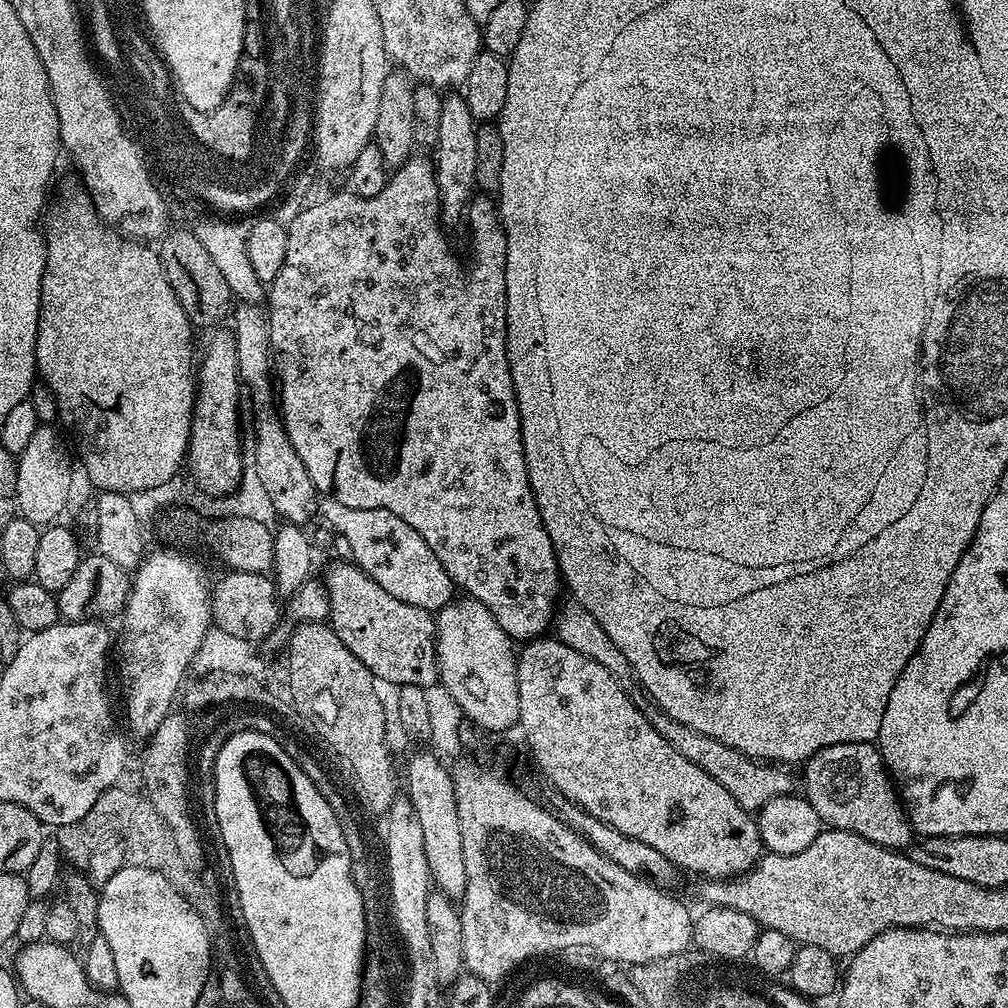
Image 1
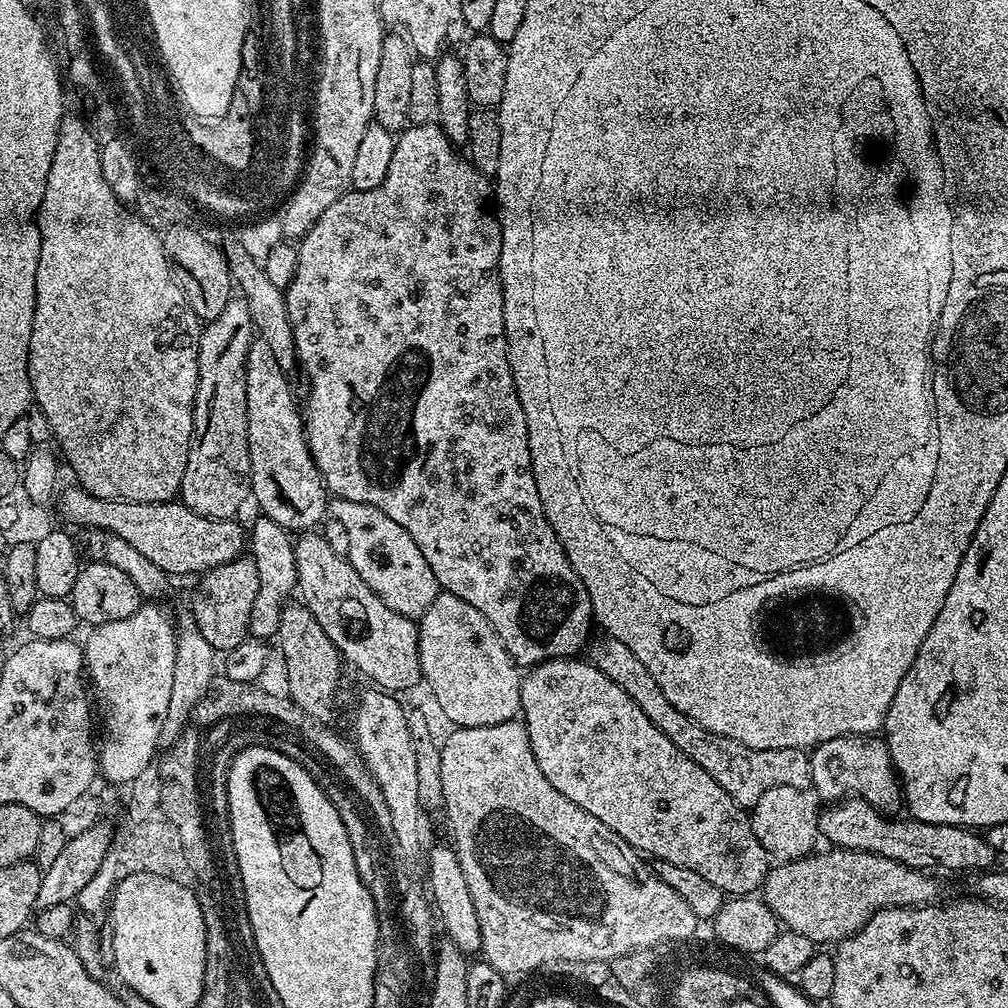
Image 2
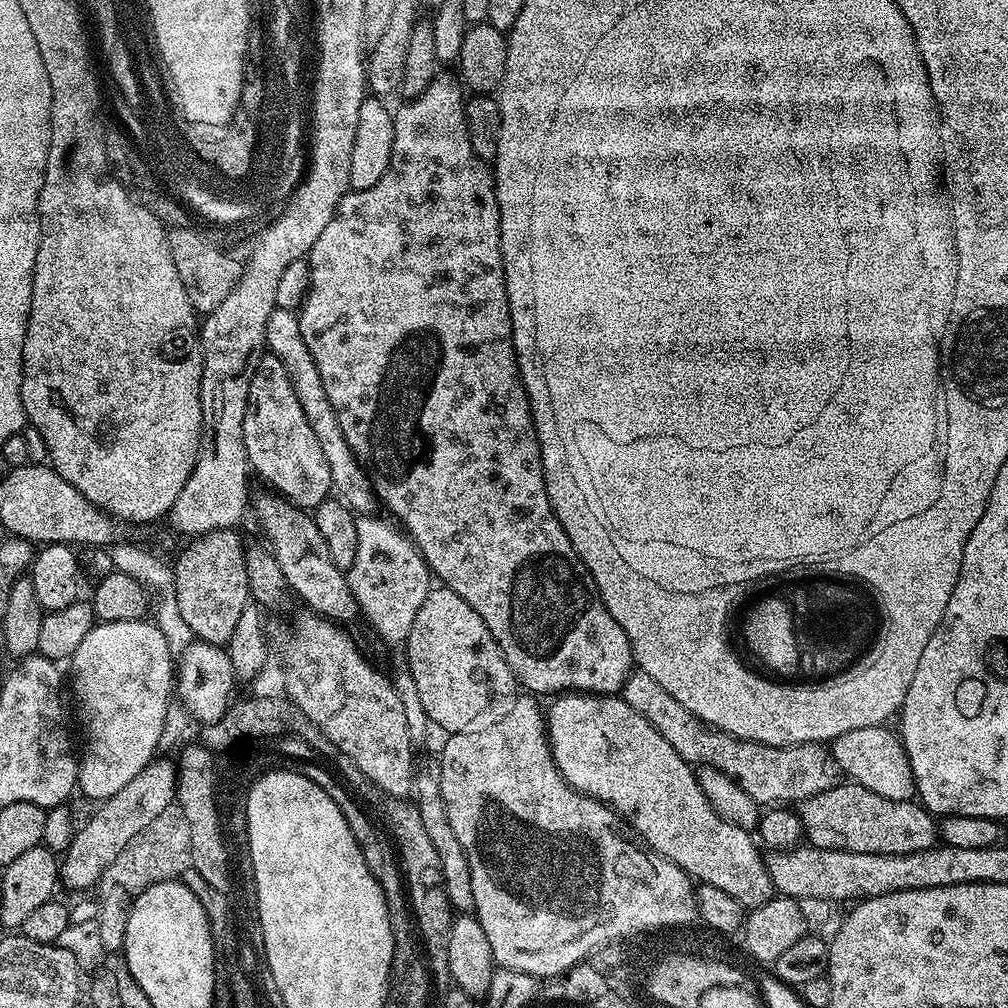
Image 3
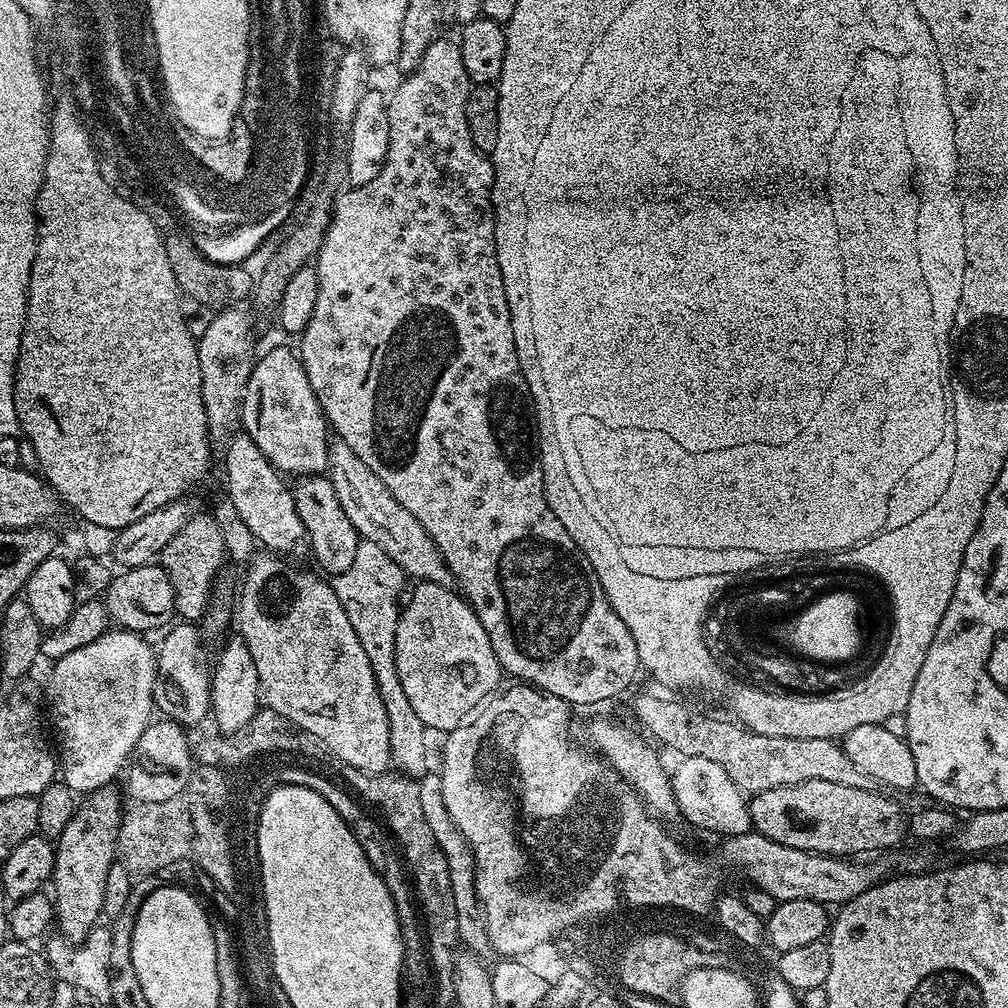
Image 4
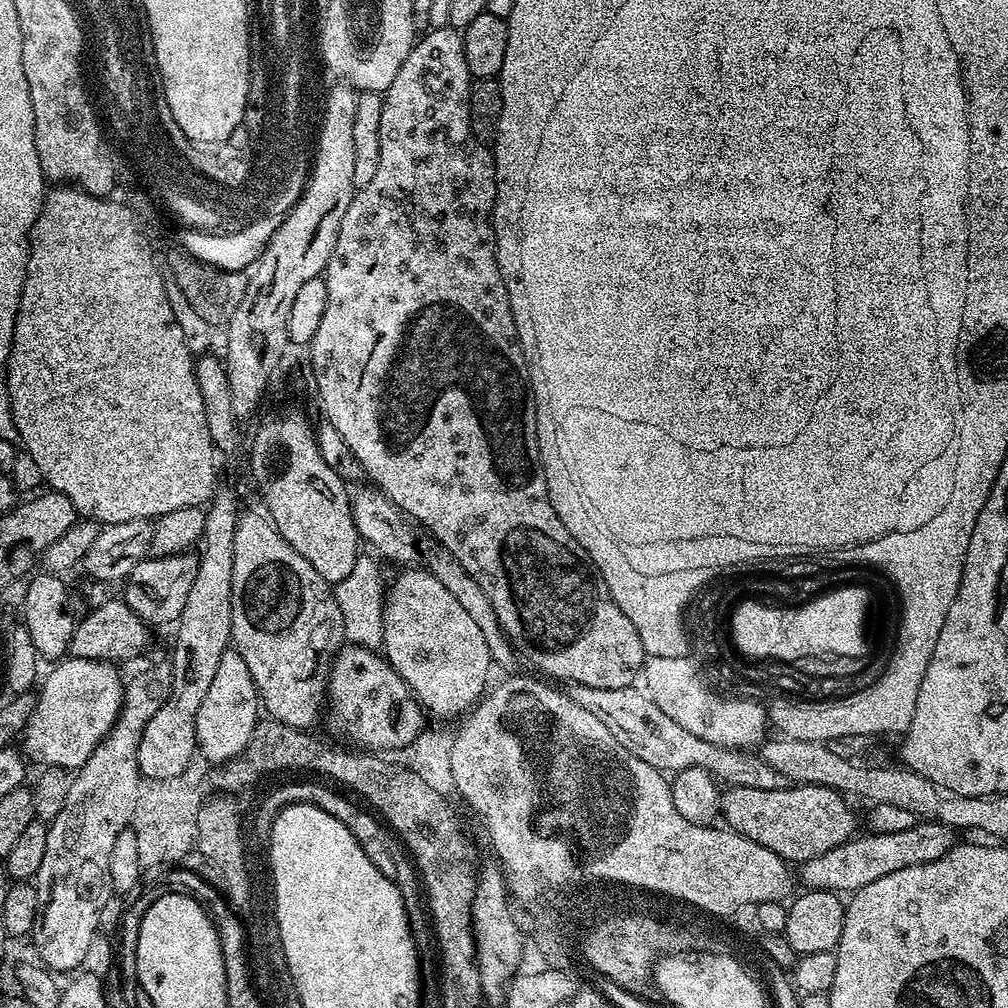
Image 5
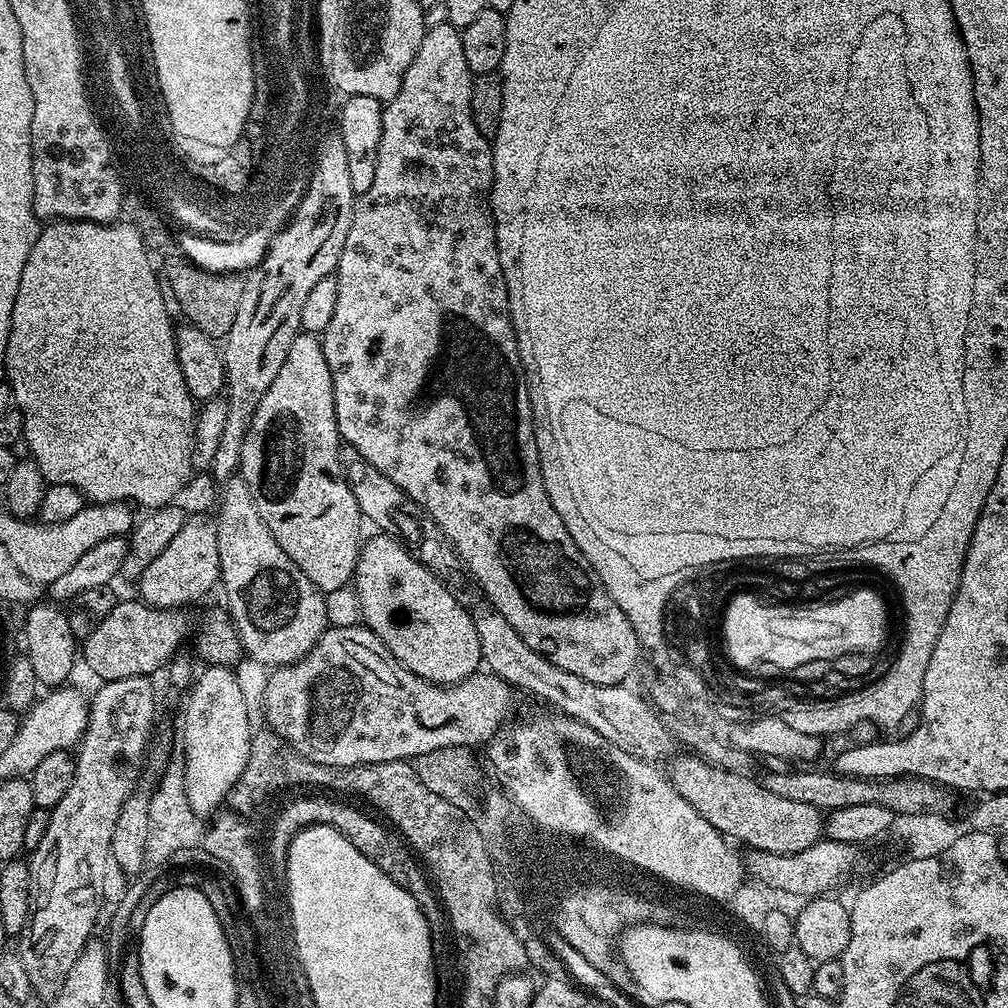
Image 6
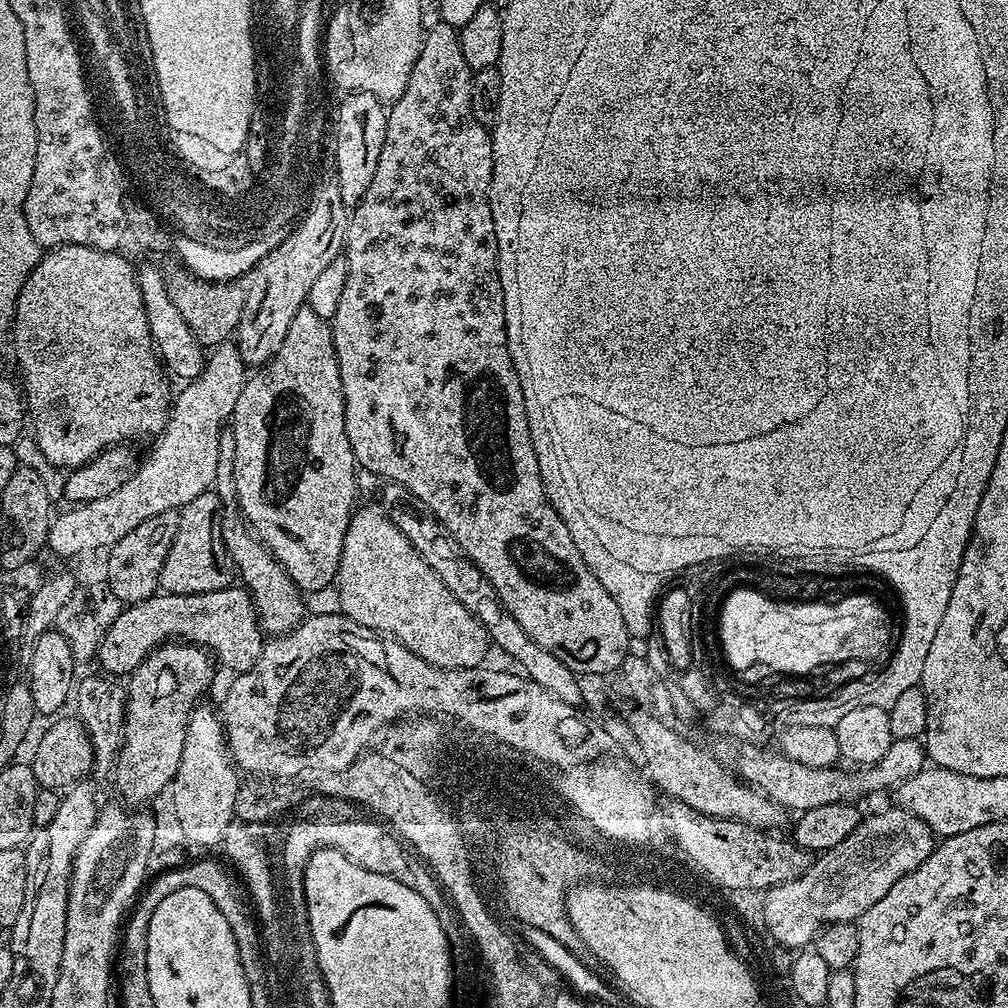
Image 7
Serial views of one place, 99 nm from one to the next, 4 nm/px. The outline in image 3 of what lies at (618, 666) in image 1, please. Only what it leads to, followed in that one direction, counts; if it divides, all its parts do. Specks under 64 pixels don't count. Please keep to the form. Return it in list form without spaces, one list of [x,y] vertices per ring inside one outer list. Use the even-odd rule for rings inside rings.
[[[629,672],[622,695],[630,710],[638,710],[638,714],[642,714],[642,718],[646,718],[646,722],[650,722],[650,726],[654,726],[654,730],[658,730],[658,734],[662,734],[684,760],[693,766],[704,765],[721,771],[760,806],[786,802],[782,800],[799,802],[808,796],[822,794],[822,790],[830,790],[841,779],[842,773],[824,744],[766,746],[720,732],[690,714],[688,705],[678,702],[678,698],[670,698],[670,694],[666,694],[666,690],[645,672]]]

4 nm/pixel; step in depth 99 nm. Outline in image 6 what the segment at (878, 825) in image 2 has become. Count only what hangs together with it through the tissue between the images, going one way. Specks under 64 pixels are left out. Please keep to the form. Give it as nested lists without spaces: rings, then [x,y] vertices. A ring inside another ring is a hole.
[[[695,754],[686,755],[677,755],[666,775],[674,790],[678,790],[678,794],[682,794],[682,798],[686,798],[686,802],[690,802],[690,806],[694,806],[694,810],[698,810],[698,814],[723,836],[733,841],[741,840],[757,852],[772,854],[798,854],[798,850],[814,846],[814,842],[824,836],[825,813],[810,806],[810,802],[782,798],[782,794],[766,790],[759,779],[751,780],[739,771],[718,768]]]

